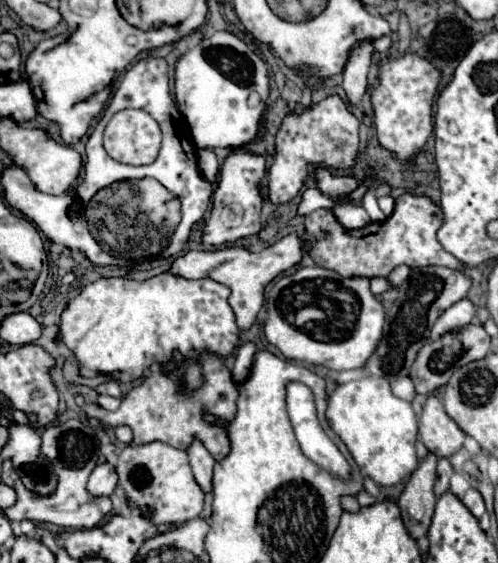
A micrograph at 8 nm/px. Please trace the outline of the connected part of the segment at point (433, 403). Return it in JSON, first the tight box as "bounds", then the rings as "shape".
{"bounds":[419,395,465,457],"shape":[[[429,395],[419,417],[419,437],[425,447],[437,457],[451,457],[455,451],[461,449],[465,433],[445,413],[441,399]]]}

